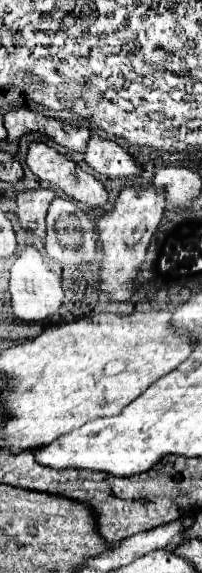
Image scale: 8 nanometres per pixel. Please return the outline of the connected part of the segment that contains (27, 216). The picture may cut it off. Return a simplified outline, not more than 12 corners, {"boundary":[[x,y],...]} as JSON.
{"boundary":[[24,190],[16,196],[22,228],[46,238],[46,210],[56,192]]}

